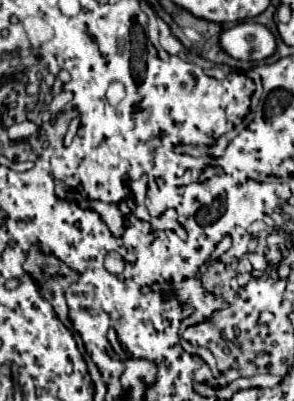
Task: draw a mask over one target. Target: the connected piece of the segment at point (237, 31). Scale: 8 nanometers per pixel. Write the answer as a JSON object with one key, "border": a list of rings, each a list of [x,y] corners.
{"border":[[[242,22],[220,32],[220,48],[244,62],[258,62],[274,54],[276,40],[272,32],[258,22]]]}

